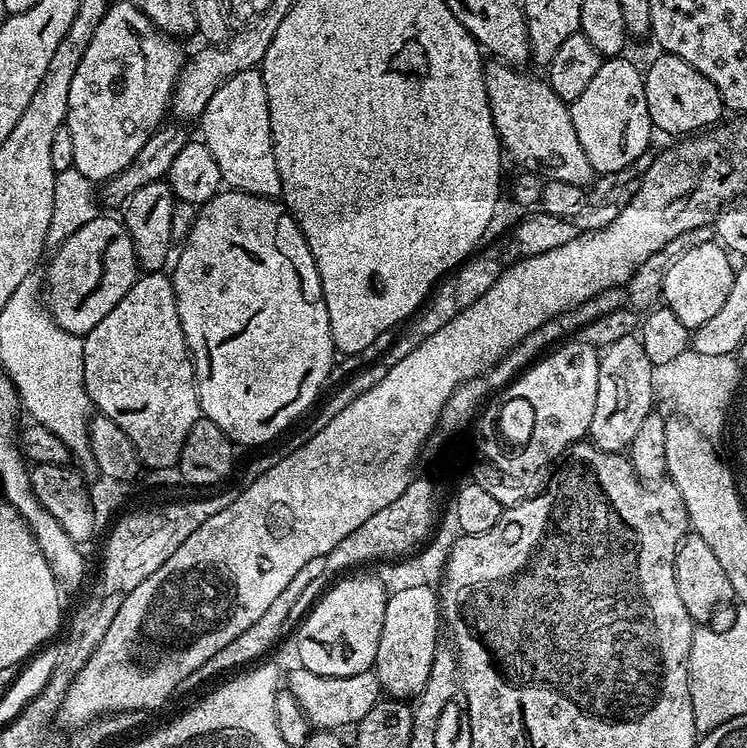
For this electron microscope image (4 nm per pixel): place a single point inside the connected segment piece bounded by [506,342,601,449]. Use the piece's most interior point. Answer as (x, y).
(570, 373)

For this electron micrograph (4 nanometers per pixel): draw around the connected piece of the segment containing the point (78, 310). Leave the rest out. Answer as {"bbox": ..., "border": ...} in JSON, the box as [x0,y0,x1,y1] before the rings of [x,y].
{"bbox":[42,214,138,337],"border":[[[98,214],[90,222],[86,222],[86,226],[74,230],[74,234],[70,234],[70,238],[66,238],[66,242],[59,244],[53,252],[56,253],[48,264],[48,273],[43,273],[42,276],[43,303],[48,315],[54,318],[54,322],[58,322],[58,326],[62,326],[62,330],[85,337],[90,330],[94,330],[94,326],[98,326],[98,322],[102,322],[102,318],[106,318],[106,314],[110,314],[110,310],[114,310],[114,306],[118,306],[118,302],[122,302],[130,286],[134,286],[138,279],[134,242],[123,219],[116,217],[115,220],[112,216]]]}

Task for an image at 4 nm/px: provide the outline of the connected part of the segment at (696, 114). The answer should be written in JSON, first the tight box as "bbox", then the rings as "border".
{"bbox":[644,52,725,138],"border":[[[664,52],[644,72],[646,106],[650,110],[652,127],[657,133],[668,132],[672,138],[683,138],[699,133],[719,123],[725,115],[724,99],[718,94],[714,82],[694,66],[682,62],[674,54]]]}

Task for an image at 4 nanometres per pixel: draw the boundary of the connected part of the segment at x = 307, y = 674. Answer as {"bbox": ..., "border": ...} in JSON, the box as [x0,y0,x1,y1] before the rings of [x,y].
{"bbox":[286,666,382,730],"border":[[[299,666],[287,673],[286,687],[298,698],[298,706],[302,706],[302,714],[306,714],[309,725],[316,730],[344,730],[344,727],[360,723],[370,710],[382,698],[382,689],[375,671],[369,670],[362,674],[349,676],[323,676]]]}

